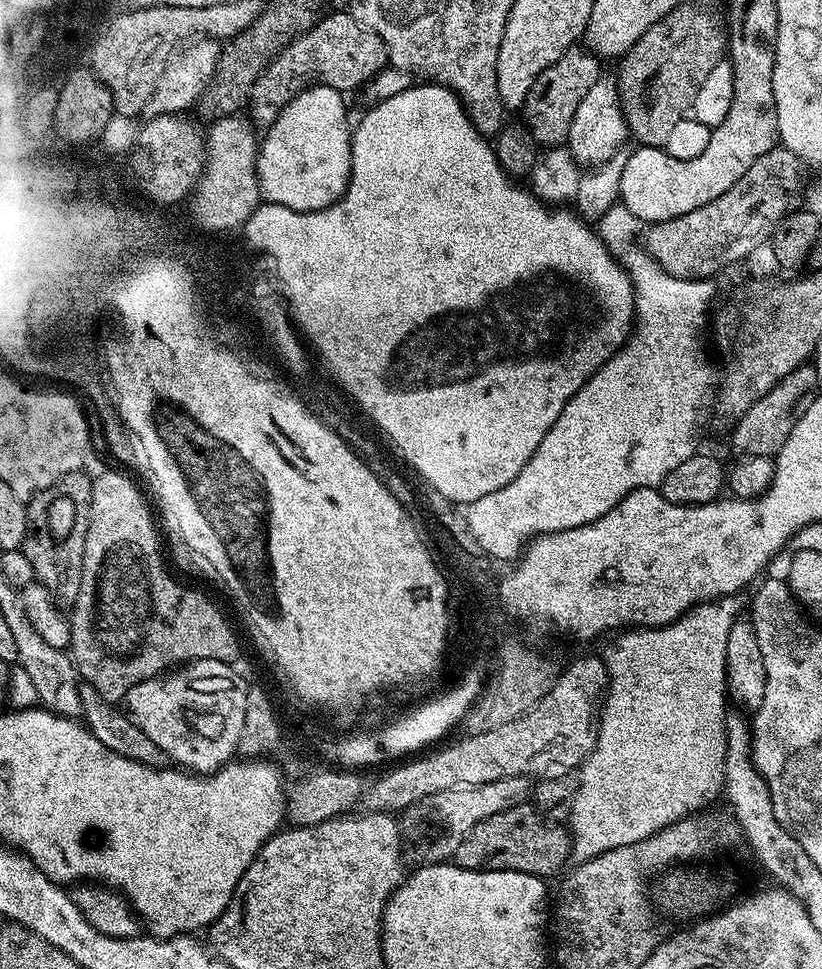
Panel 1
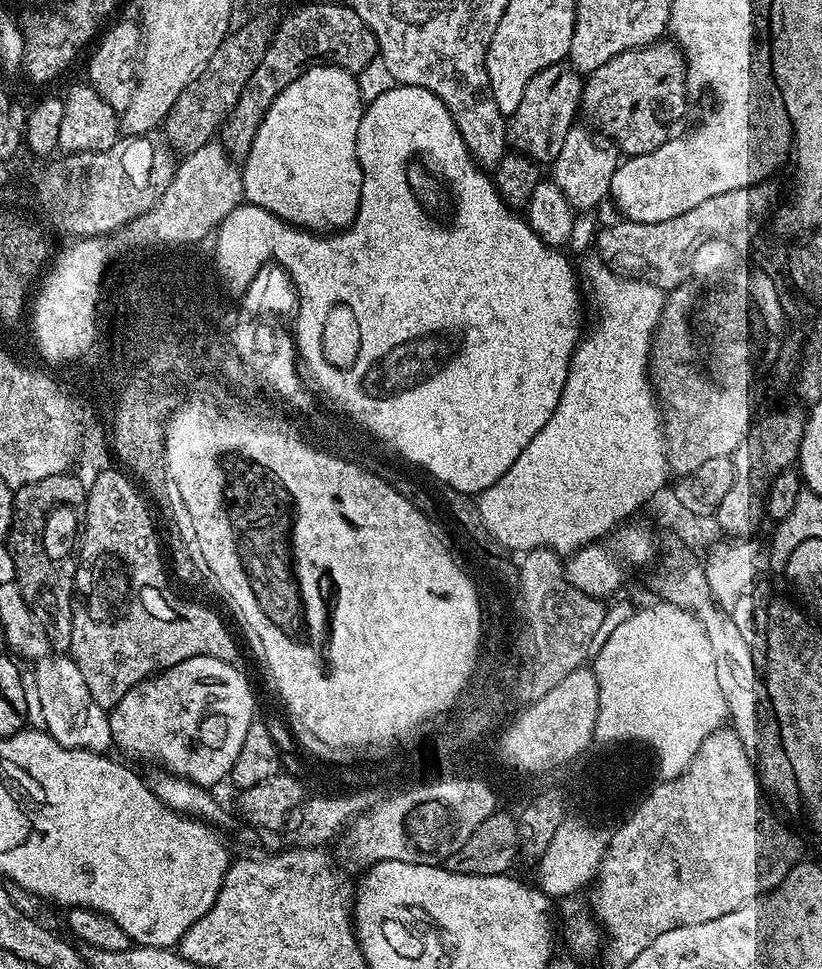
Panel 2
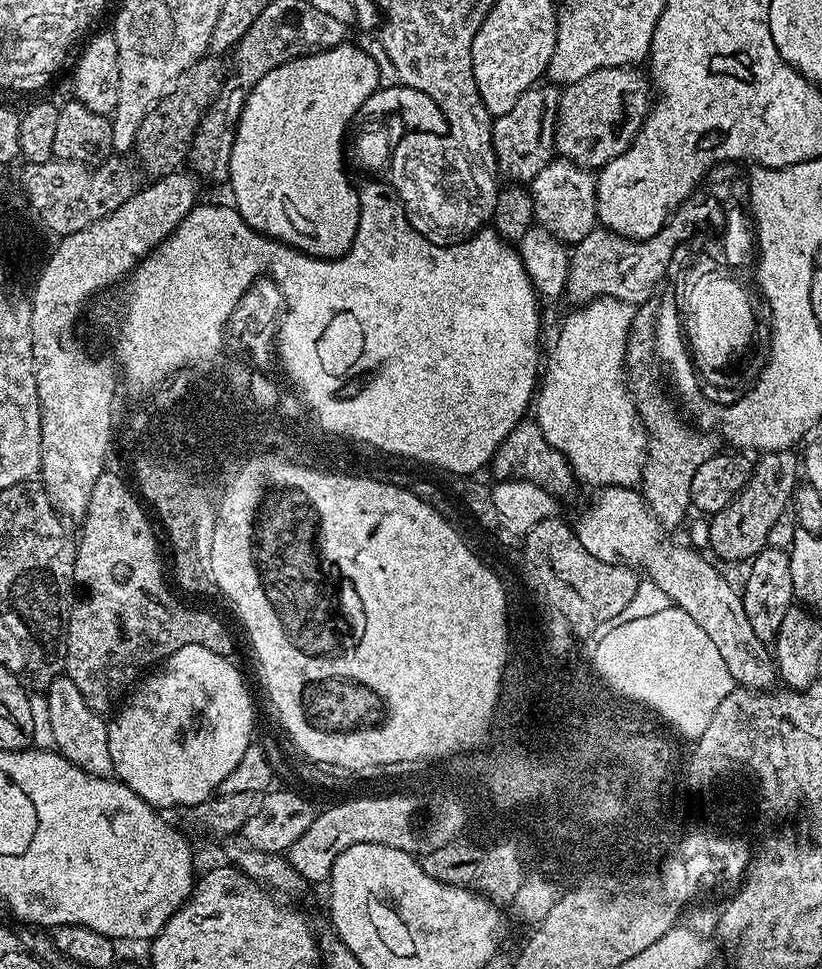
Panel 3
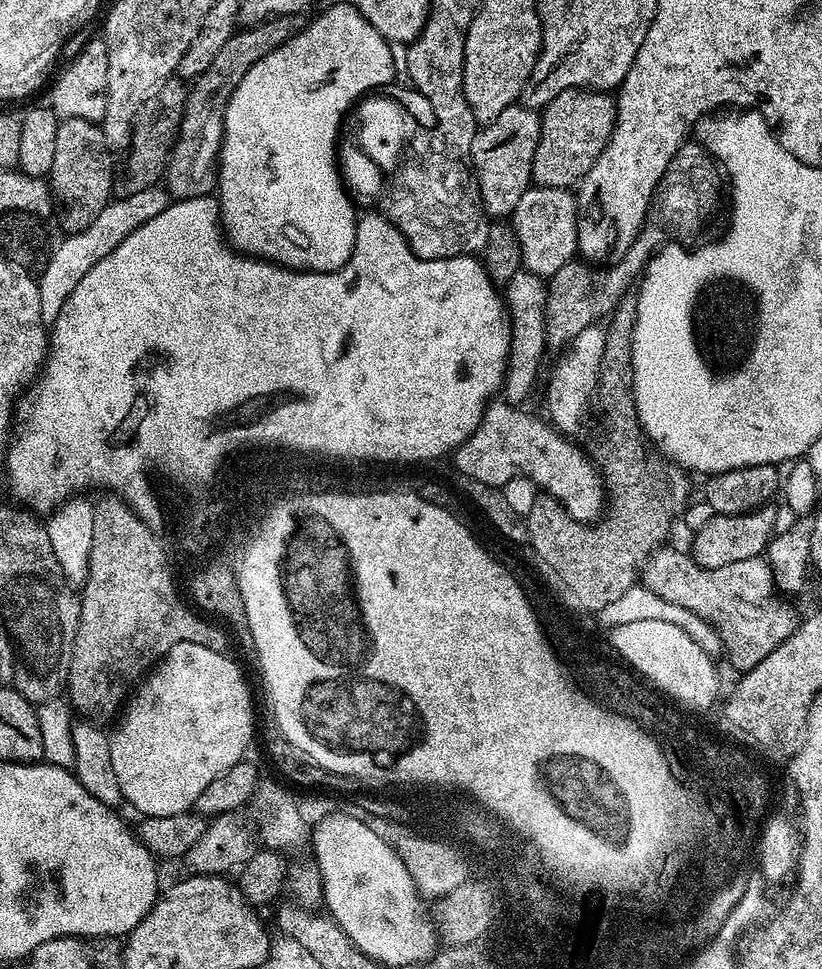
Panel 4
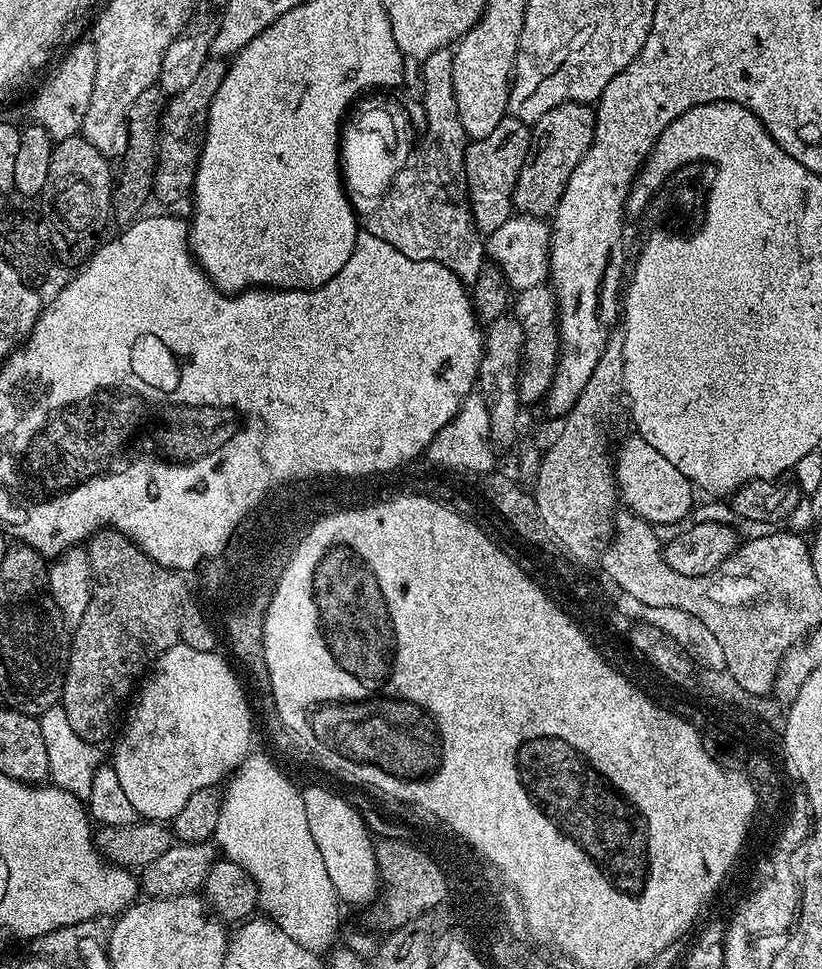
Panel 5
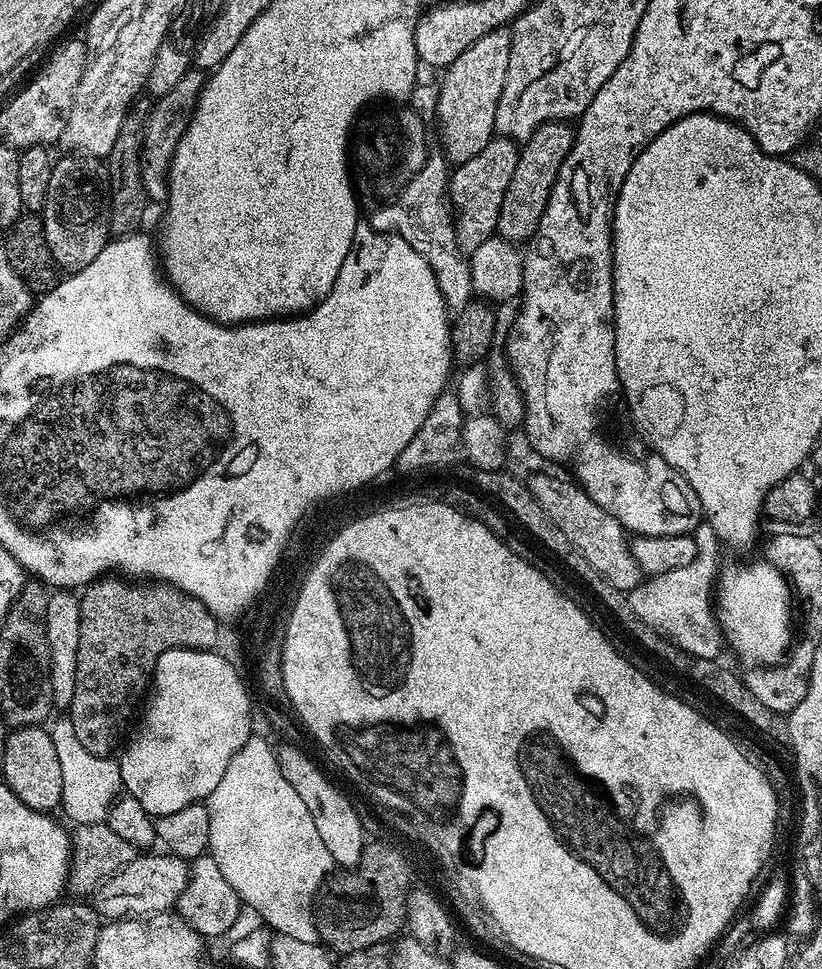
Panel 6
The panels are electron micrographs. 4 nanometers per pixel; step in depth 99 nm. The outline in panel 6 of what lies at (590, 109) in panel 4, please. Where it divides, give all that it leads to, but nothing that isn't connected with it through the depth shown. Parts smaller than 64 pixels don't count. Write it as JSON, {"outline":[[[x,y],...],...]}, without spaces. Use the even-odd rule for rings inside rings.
{"outline":[[[551,120],[528,140],[523,141],[520,148],[518,166],[514,166],[514,174],[510,178],[510,186],[506,186],[506,194],[502,194],[502,210],[498,210],[496,230],[499,239],[509,240],[511,244],[520,246],[532,239],[536,227],[550,198],[550,190],[554,190],[554,182],[558,178],[558,170],[572,149],[574,128],[571,123],[563,120]]]}

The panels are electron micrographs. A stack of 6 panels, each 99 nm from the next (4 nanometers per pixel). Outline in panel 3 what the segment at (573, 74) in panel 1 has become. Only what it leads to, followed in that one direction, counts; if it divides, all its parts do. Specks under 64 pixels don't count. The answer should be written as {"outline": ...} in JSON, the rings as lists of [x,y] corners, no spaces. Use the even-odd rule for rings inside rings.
{"outline":[[[548,82],[527,88],[514,102],[512,109],[493,119],[492,149],[496,155],[495,167],[503,179],[504,176],[508,179],[505,181],[516,186],[531,185],[533,178],[542,174],[546,165],[552,163],[556,151],[556,115],[560,93],[559,87]]]}

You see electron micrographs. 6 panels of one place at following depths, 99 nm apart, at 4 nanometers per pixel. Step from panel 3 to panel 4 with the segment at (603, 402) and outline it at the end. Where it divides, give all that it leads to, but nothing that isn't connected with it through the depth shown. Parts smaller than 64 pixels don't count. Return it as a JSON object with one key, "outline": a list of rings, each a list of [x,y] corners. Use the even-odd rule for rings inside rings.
{"outline":[[[593,326],[582,330],[570,341],[567,348],[559,353],[560,361],[552,368],[552,377],[548,380],[548,393],[544,396],[544,404],[548,407],[547,419],[561,433],[572,434],[584,424],[584,415],[590,412],[590,401],[596,394],[598,372],[602,362],[602,350],[606,350],[606,334],[604,328]]]}

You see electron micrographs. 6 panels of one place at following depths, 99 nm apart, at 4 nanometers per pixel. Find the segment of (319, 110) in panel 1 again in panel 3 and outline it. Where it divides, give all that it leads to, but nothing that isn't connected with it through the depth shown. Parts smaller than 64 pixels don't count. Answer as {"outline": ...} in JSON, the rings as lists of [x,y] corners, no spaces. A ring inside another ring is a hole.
{"outline":[[[345,42],[287,60],[282,66],[270,70],[254,90],[246,93],[244,109],[232,137],[226,184],[232,187],[231,203],[253,230],[320,260],[335,260],[348,253],[360,221],[360,194],[355,187],[352,189],[344,173],[346,148],[340,143],[343,140],[345,143],[346,133],[357,119],[360,107],[381,84],[380,68],[375,58],[355,48],[351,42]]]}

